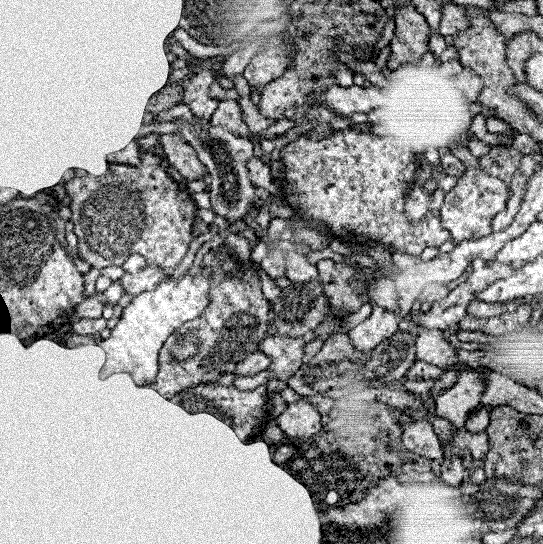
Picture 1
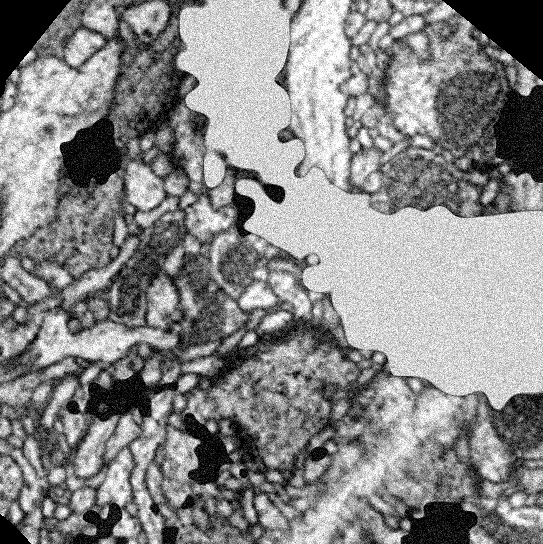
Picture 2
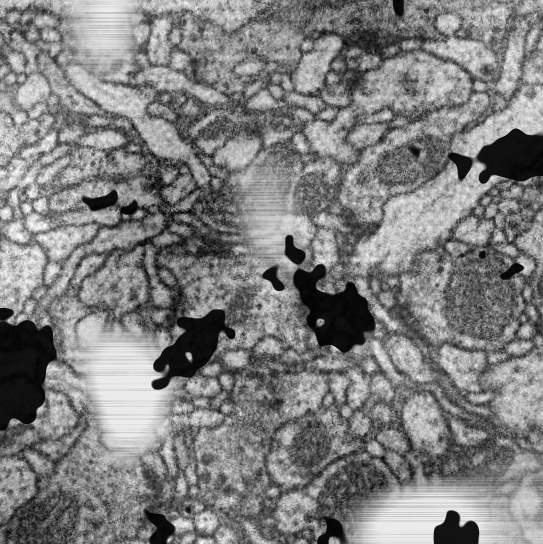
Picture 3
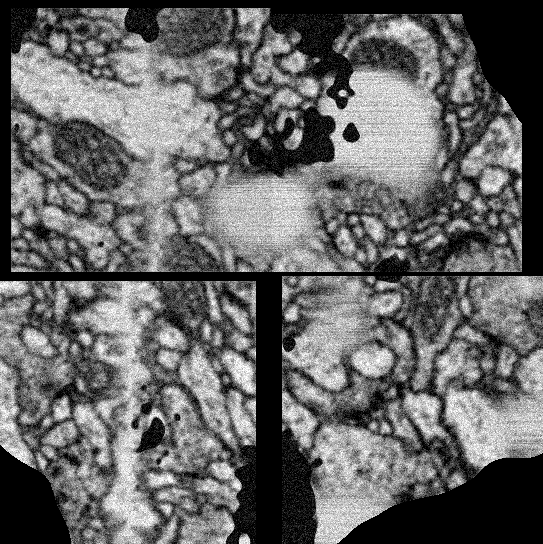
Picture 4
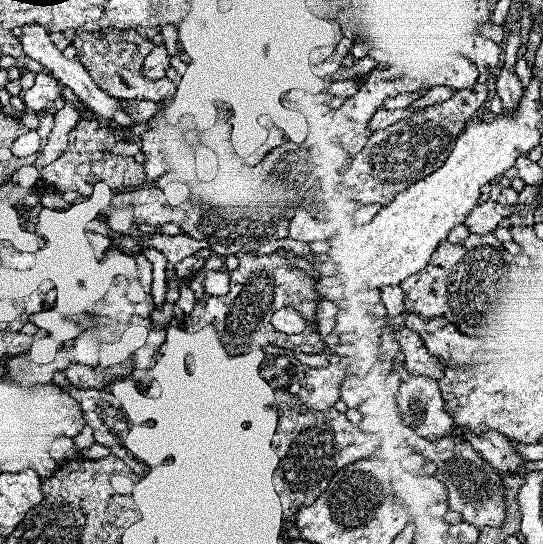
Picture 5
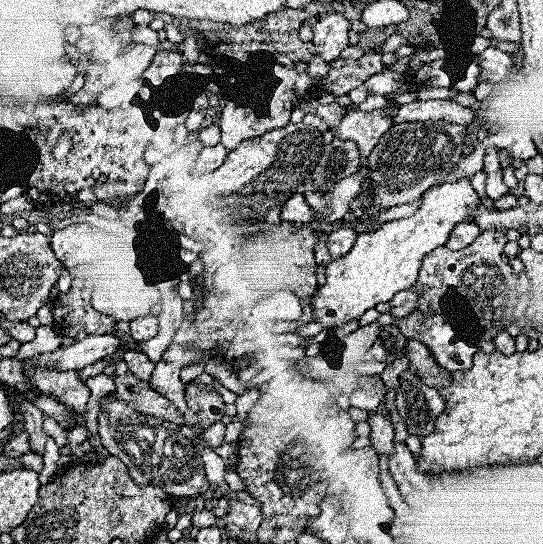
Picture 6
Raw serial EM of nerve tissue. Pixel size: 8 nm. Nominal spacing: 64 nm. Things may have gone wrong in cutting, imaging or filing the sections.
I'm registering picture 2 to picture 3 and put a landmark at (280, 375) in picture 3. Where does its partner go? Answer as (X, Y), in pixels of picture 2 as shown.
(360, 400)

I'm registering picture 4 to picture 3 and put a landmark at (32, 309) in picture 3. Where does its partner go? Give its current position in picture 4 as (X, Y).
(374, 425)

